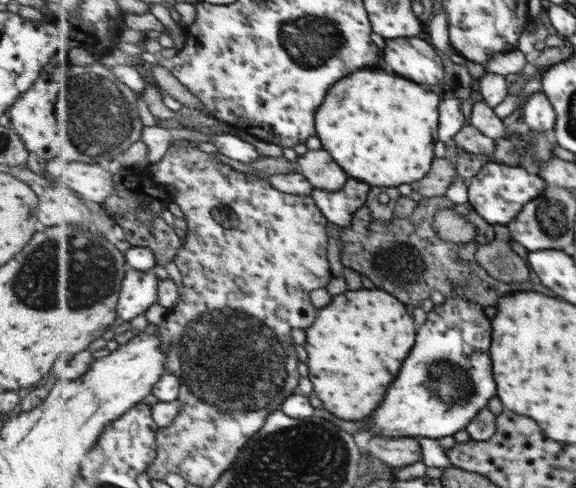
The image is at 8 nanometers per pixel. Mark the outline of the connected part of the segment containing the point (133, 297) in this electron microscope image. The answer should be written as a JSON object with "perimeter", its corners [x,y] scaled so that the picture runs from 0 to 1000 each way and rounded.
{"perimeter":[[[224,551],[212,576],[212,594],[205,615],[208,654],[226,660],[240,645],[252,645],[278,609],[278,572],[267,555],[236,555]]]}

